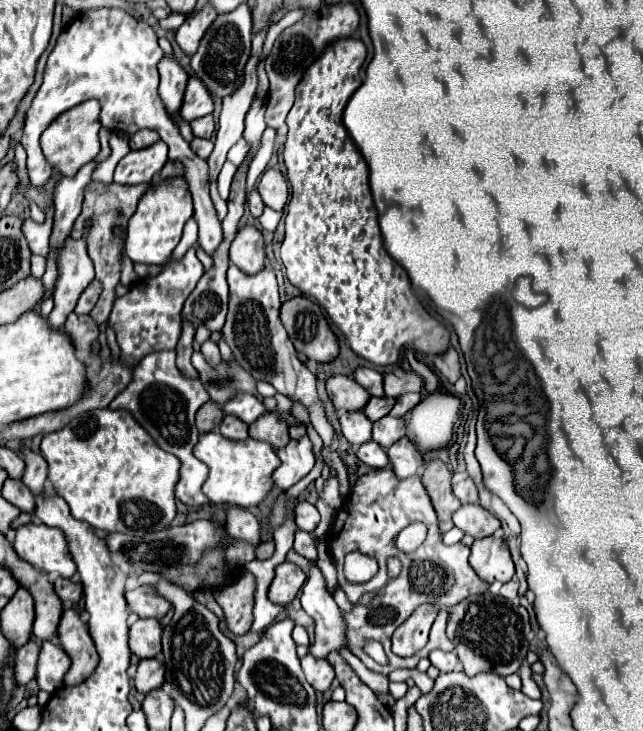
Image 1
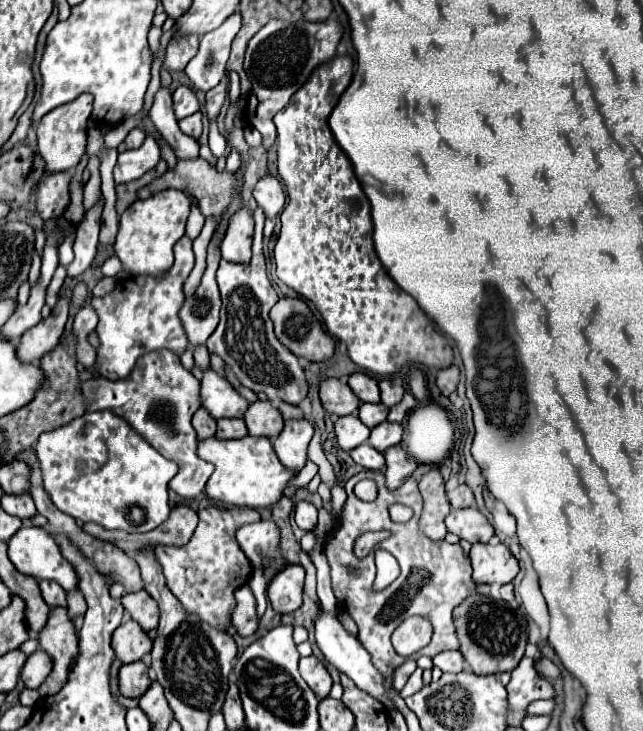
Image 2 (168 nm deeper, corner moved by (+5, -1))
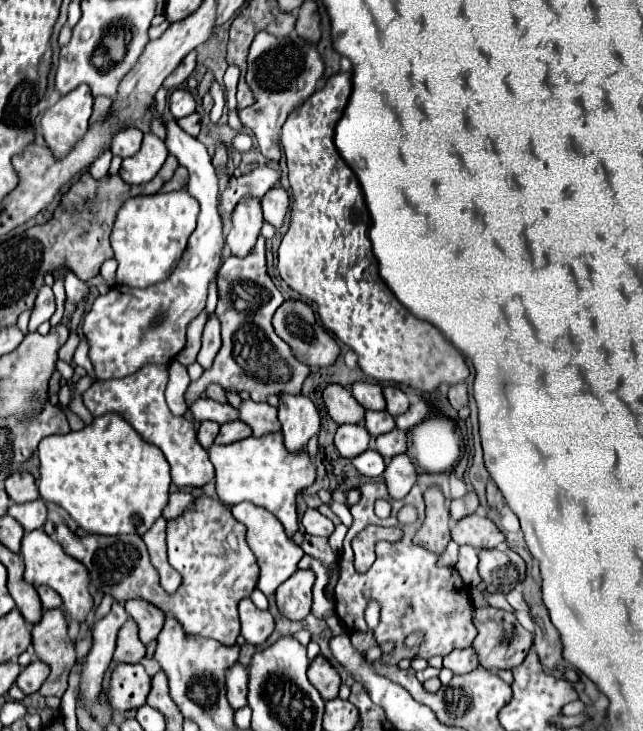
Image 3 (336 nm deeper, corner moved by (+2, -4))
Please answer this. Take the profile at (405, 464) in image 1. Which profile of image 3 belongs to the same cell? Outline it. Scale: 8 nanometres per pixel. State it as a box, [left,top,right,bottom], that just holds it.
[384,453,416,499]

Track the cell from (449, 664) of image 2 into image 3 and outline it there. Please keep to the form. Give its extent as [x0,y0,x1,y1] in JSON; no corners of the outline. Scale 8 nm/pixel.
[444,647,478,675]

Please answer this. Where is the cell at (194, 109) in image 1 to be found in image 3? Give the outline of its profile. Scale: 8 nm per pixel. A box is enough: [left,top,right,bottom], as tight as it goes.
[170,89,196,119]

